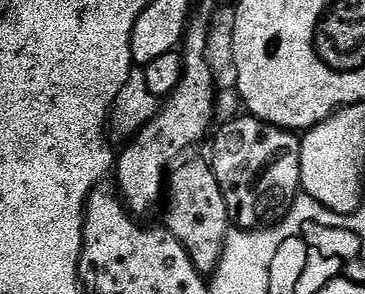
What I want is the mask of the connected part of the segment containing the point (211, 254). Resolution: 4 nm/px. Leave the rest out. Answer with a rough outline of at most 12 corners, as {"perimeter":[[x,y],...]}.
{"perimeter":[[209,162],[168,175],[165,230],[210,273],[232,227]]}

